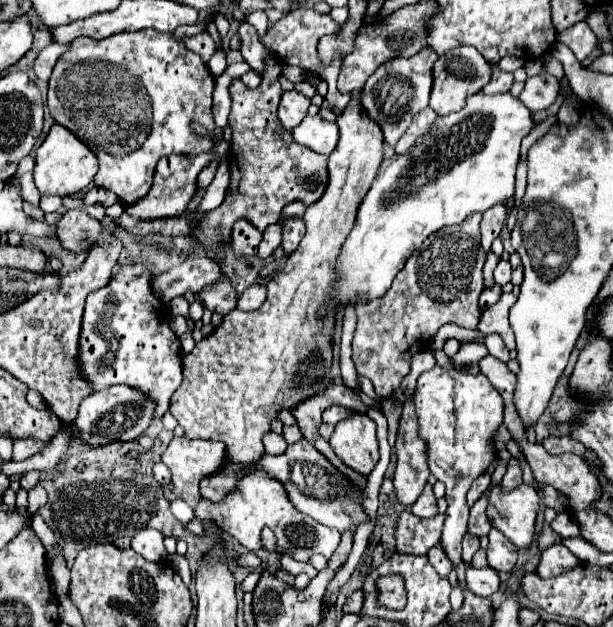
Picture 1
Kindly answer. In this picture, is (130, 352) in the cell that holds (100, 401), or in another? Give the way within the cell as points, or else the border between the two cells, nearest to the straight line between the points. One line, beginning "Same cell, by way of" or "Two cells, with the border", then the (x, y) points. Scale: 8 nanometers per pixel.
Two cells, with the border (92, 393), (100, 392), (116, 385), (127, 385), (138, 389), (139, 392), (146, 393), (156, 404), (154, 419)

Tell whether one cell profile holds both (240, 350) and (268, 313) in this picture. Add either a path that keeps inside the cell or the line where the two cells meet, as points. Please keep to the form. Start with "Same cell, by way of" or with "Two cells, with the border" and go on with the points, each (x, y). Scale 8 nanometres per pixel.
Same cell, by way of (244, 342)

